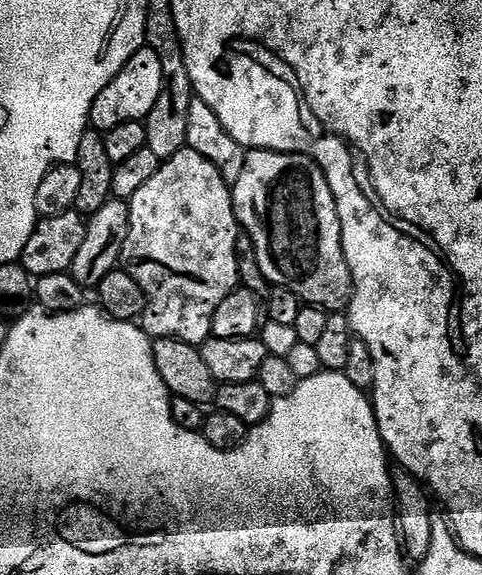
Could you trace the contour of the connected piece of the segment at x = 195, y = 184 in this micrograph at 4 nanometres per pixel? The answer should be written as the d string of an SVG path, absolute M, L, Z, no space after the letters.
M186 145L179 153L175 153L169 159L164 160L158 166L155 177L151 177L151 181L147 181L147 185L143 185L143 189L139 189L139 193L132 195L127 202L129 204L129 228L127 229L127 237L121 246L119 263L123 270L137 282L139 289L145 295L145 309L142 311L139 320L141 330L153 339L178 339L194 345L205 343L213 334L211 317L215 317L215 309L219 307L219 301L223 301L223 297L227 297L227 293L231 293L239 285L239 279L237 279L239 224L237 214L233 211L233 192L230 184L223 181L219 169L215 169L215 165L211 165L211 161L207 161L207 157L195 153L195 149Z

